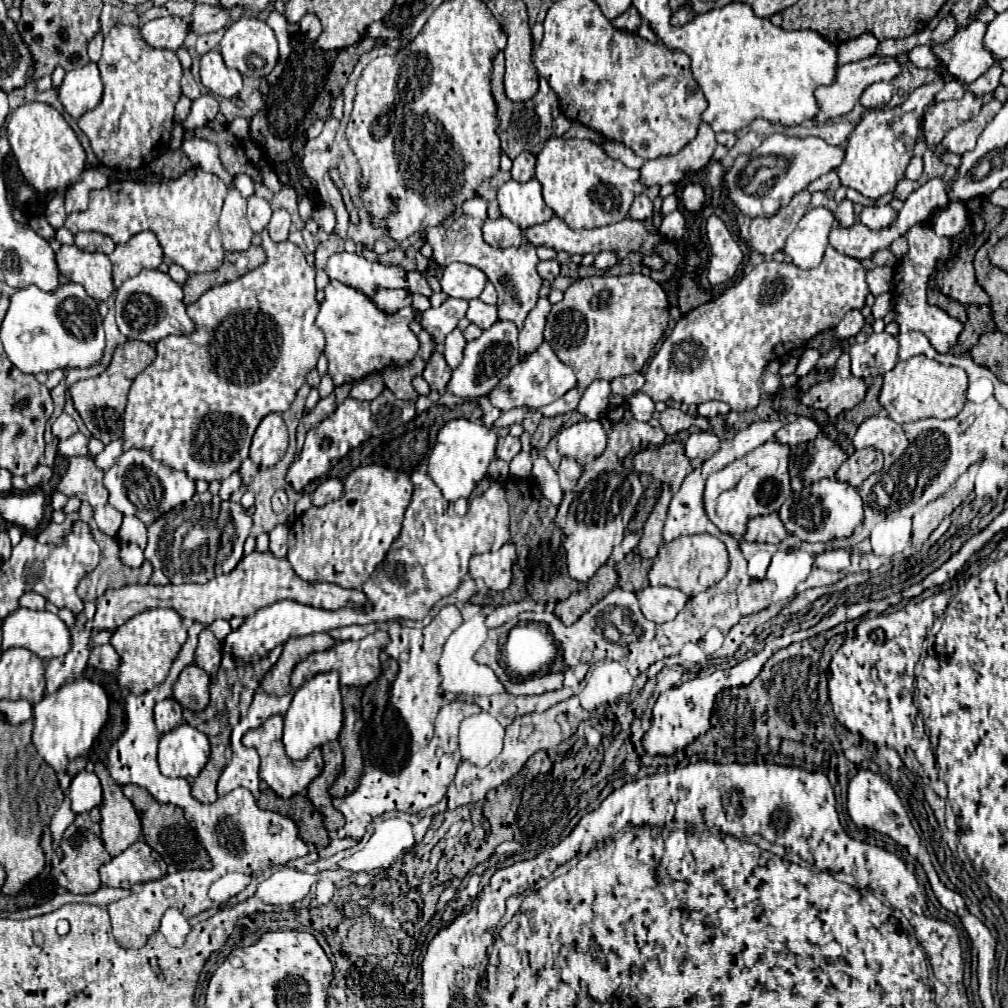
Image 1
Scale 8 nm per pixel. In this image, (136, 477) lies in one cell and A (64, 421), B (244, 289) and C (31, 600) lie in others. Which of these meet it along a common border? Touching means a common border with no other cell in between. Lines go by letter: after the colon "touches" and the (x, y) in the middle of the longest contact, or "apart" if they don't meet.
A: apart
B: touches (162, 461)
C: apart

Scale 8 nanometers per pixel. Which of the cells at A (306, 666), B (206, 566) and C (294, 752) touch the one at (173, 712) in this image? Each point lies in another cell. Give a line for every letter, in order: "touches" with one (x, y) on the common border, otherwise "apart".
A: apart
B: apart
C: apart

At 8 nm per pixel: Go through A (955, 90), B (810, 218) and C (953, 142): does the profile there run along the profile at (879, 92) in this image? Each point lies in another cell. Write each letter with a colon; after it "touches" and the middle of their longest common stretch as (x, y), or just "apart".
A: apart
B: apart
C: apart

